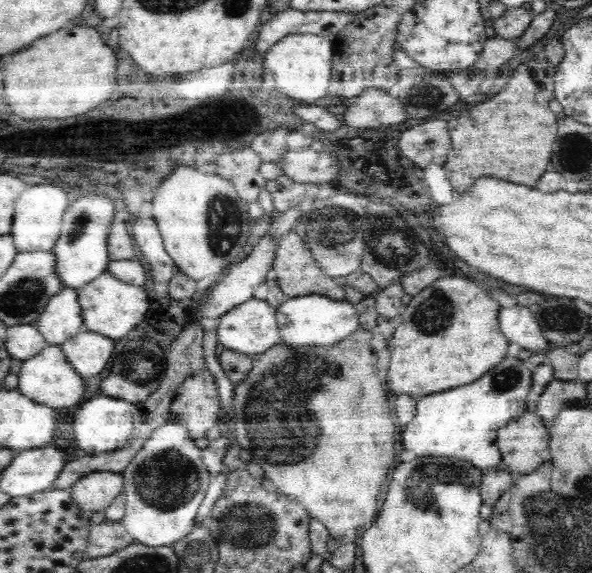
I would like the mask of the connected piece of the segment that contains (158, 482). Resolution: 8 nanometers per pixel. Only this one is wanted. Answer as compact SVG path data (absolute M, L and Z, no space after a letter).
M170 414L165 425L150 435L150 439L138 451L138 455L121 473L125 485L123 489L125 491L125 514L120 522L136 543L148 547L172 546L192 531L195 526L194 519L206 495L206 489L216 478L207 471L201 455L202 451L203 449L197 447L195 440L189 436L187 427L183 427L177 421L177 415L172 417Z

